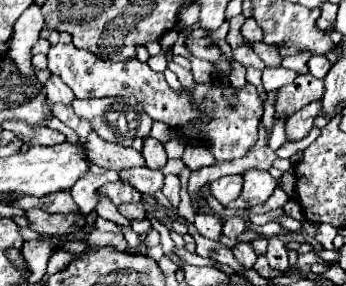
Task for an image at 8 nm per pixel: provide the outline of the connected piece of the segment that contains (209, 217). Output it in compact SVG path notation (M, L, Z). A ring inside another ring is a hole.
M198 212L198 214L196 214L196 220L194 220L194 226L196 226L196 230L198 230L204 238L214 240L214 242L220 240L220 234L222 234L222 220L220 220L216 214Z

